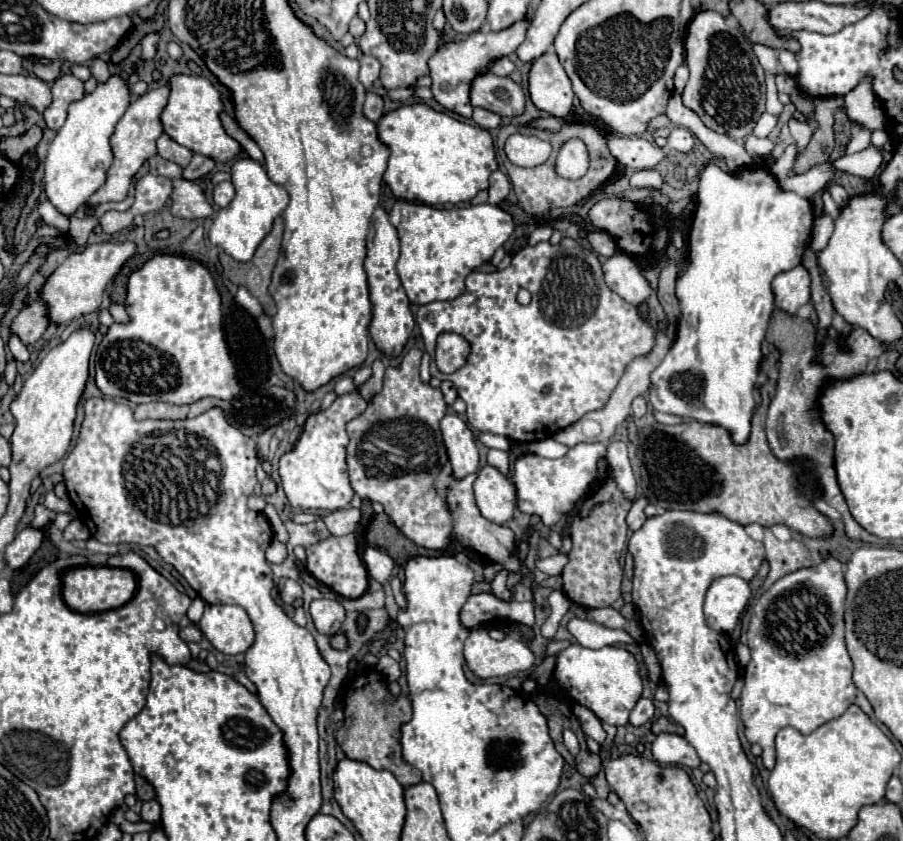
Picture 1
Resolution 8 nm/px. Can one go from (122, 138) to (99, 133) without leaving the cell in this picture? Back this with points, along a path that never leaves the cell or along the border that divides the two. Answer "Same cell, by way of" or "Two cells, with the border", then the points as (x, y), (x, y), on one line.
Two cells, with the border (84, 208), (90, 196), (105, 184), (106, 174), (113, 160), (110, 138), (115, 132), (119, 119), (123, 117), (125, 111), (129, 108), (133, 97)

